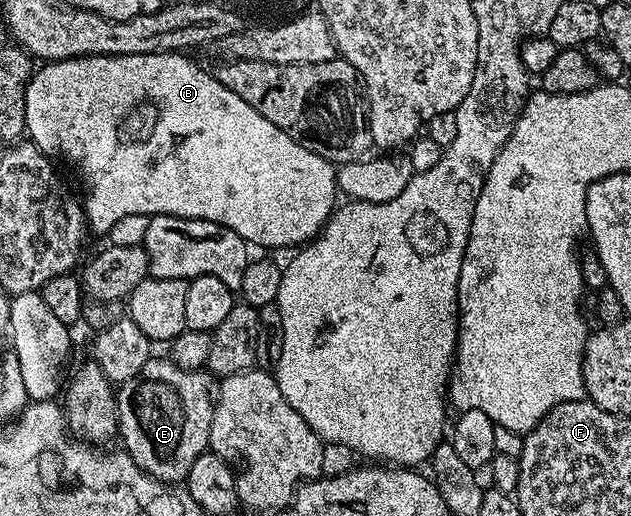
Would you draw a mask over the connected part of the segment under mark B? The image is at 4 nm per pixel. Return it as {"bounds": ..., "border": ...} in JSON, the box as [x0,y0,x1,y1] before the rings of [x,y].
{"bounds":[23,52,337,250],"border":[[[168,52],[165,54],[142,54],[141,56],[109,56],[108,54],[89,54],[85,58],[64,58],[61,62],[47,62],[46,64],[34,71],[31,75],[31,81],[27,83],[27,91],[25,92],[25,120],[23,121],[25,127],[25,134],[30,141],[34,142],[42,154],[48,156],[56,156],[60,154],[63,158],[68,158],[73,165],[79,169],[79,174],[83,177],[83,186],[87,189],[87,195],[82,195],[81,201],[83,204],[83,211],[87,213],[87,225],[90,233],[107,234],[114,228],[118,222],[123,222],[126,218],[135,218],[138,214],[142,216],[154,216],[156,214],[168,214],[169,216],[177,216],[178,218],[196,218],[197,220],[209,220],[213,224],[221,224],[225,228],[229,228],[233,232],[237,232],[237,236],[241,236],[243,241],[255,246],[272,246],[273,249],[279,250],[282,246],[295,246],[291,248],[299,248],[308,240],[314,239],[316,235],[322,231],[327,224],[327,219],[331,217],[333,211],[336,209],[337,197],[336,187],[336,167],[328,162],[326,158],[320,156],[317,152],[313,152],[309,148],[302,146],[297,140],[293,140],[293,136],[289,136],[285,132],[281,132],[281,128],[277,128],[277,124],[269,124],[269,120],[265,120],[265,116],[261,116],[261,112],[257,112],[257,108],[253,108],[253,104],[245,104],[245,100],[241,100],[241,96],[237,96],[237,92],[229,92],[229,88],[225,88],[225,84],[221,84],[221,80],[215,78],[214,73],[209,69],[202,70],[193,59],[187,58],[186,53],[183,52]]]}

